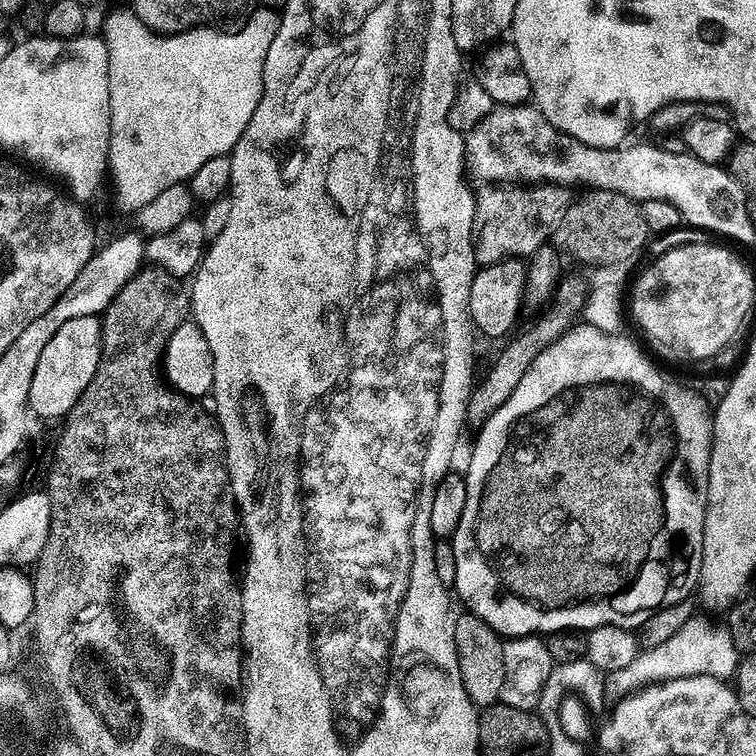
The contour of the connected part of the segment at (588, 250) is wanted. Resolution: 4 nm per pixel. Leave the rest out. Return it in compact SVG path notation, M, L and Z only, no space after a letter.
M588 190L571 201L561 220L553 229L550 240L561 253L569 252L576 260L585 260L591 266L603 266L631 261L635 252L644 248L650 239L646 222L642 222L639 203L610 190Z

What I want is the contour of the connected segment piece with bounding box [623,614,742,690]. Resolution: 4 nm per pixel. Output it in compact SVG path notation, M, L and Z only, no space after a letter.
M694 614L674 634L674 638L666 638L662 646L654 646L648 650L641 651L637 655L634 664L623 673L625 689L636 690L641 686L647 686L653 682L663 682L674 678L686 678L687 676L713 676L722 681L735 677L736 670L742 659L741 649L737 648L736 640L732 637L732 631L726 626L720 628L703 620L700 614Z

